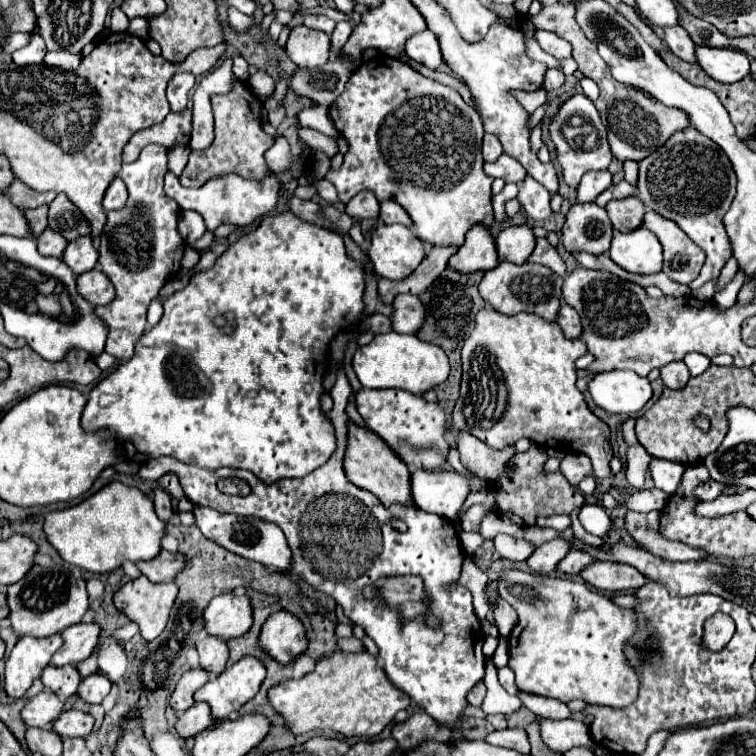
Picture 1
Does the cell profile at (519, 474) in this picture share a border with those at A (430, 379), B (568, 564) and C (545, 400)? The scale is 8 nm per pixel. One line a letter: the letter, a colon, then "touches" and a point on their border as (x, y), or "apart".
A: apart
B: apart
C: touches (539, 446)

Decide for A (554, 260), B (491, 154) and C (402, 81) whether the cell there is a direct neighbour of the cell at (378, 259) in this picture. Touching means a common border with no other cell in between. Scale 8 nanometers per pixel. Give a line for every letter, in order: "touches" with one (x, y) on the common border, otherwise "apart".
A: apart
B: apart
C: touches (416, 235)

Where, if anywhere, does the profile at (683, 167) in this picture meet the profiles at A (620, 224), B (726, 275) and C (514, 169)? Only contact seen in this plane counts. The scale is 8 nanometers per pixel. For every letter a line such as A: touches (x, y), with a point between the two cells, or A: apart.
A: touches (641, 201)
B: touches (722, 267)
C: apart

